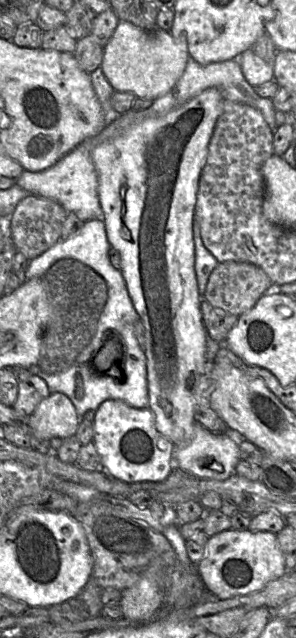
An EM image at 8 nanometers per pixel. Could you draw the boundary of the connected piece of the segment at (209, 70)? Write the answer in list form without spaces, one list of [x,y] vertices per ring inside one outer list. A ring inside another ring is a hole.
[[[189,57],[187,66],[179,80],[181,82],[175,86],[178,97],[182,94],[197,94],[200,91],[204,92],[210,88],[218,88],[221,90],[225,100],[231,100],[257,109],[272,130],[277,128],[276,110],[274,109],[272,99],[262,98],[255,92],[254,87],[246,81],[239,60],[237,59],[201,65]]]

